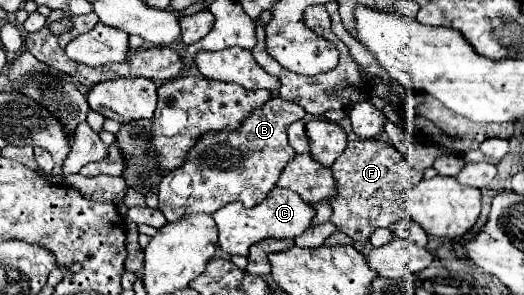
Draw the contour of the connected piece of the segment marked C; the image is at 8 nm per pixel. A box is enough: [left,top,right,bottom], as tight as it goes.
[213,188,315,256]

